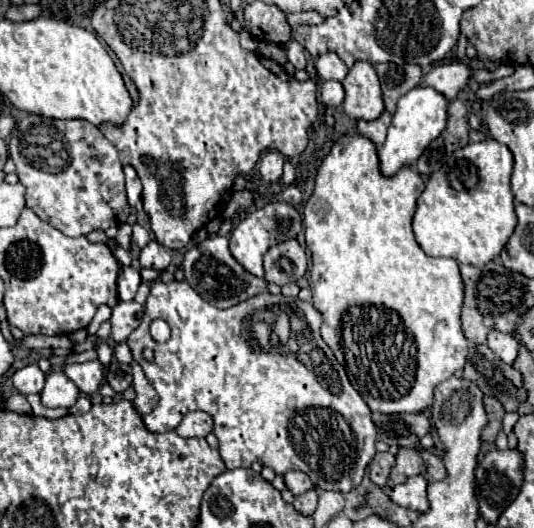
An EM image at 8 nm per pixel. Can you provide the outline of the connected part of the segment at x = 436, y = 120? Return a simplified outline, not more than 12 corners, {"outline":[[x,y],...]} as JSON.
{"outline":[[430,87],[398,99],[382,175],[414,165],[444,131],[446,97]]}

